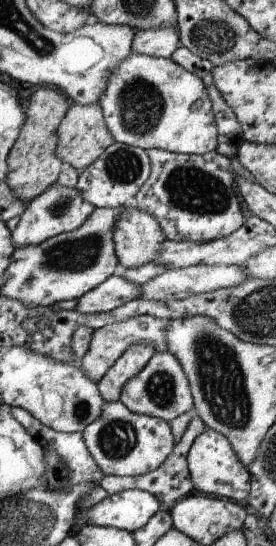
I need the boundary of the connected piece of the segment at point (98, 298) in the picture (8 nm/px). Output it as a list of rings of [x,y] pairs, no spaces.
[[[117,274],[83,295],[77,301],[76,310],[85,315],[111,311],[131,300],[137,300],[139,295],[141,295],[141,285],[127,281]]]

